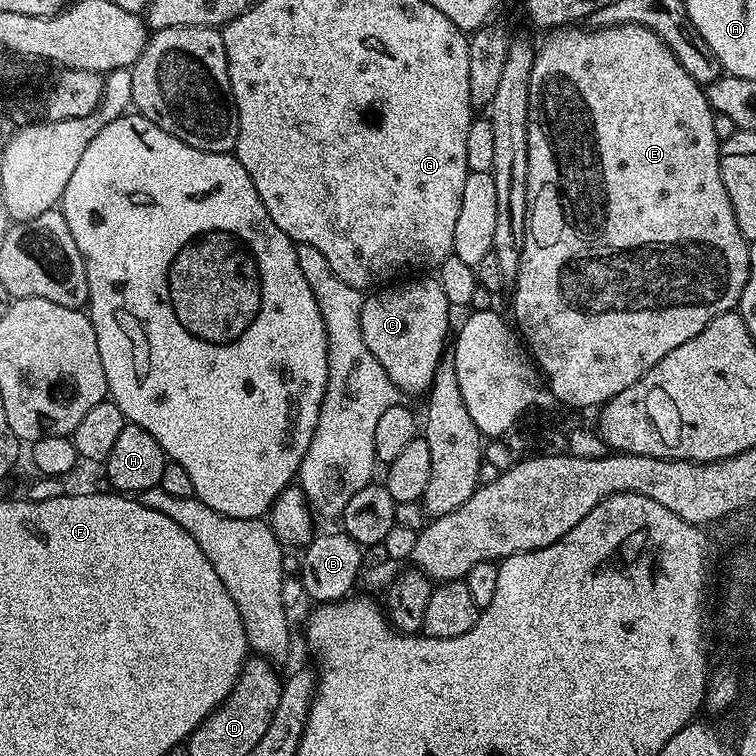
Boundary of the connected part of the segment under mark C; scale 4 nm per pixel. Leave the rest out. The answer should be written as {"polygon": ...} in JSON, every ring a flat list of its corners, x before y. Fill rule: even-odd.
{"polygon":[[424,278,409,279,412,280,409,284,381,287,365,295,362,306,362,338,366,338,370,354,382,362,382,370,390,374,390,382,404,394,427,393,448,340,450,305,446,294,442,294,439,279,420,279]]}

